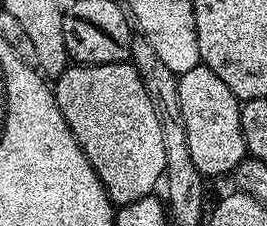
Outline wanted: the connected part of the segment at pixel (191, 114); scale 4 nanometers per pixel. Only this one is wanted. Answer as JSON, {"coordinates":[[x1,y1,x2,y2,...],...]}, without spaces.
{"coordinates":[[198,66,177,77,179,110,183,114,183,126,187,130,187,150,191,150,191,162,206,178,232,173,246,159,243,142,243,126,239,126,241,101,237,99,227,82,210,68]]}

